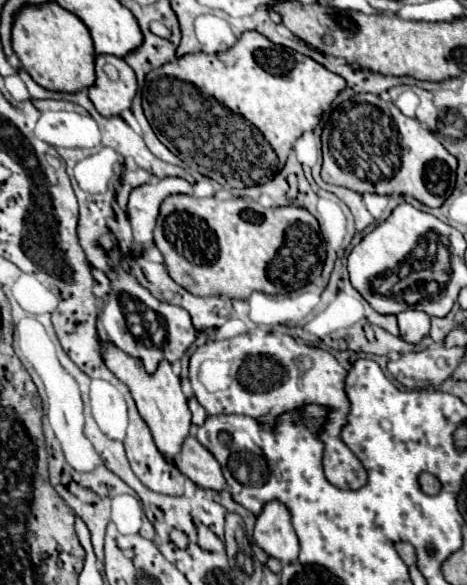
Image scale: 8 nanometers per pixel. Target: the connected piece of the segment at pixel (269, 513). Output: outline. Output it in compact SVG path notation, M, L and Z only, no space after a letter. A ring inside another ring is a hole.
M270 501L256 519L252 541L282 565L298 561L296 533L290 523L288 509L278 501Z

